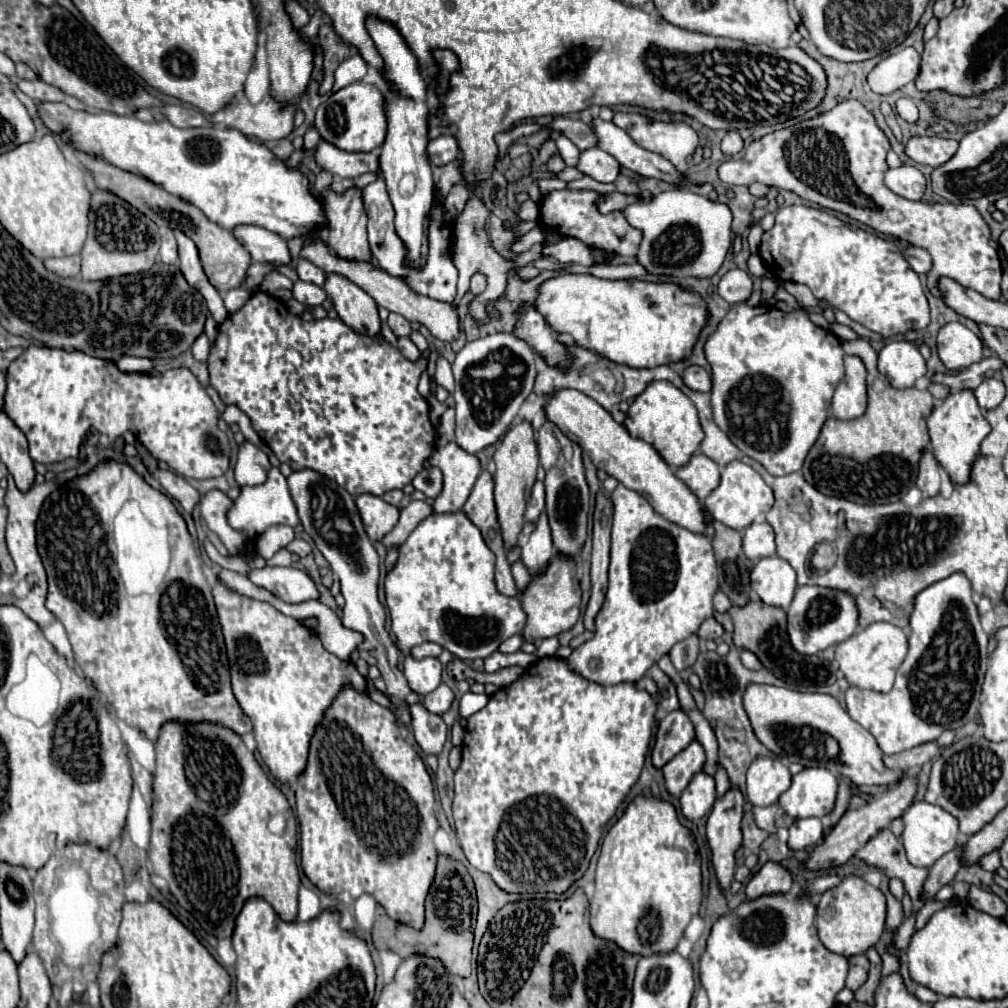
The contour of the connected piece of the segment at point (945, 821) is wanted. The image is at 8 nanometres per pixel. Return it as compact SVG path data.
M926 801L914 803L904 815L904 833L902 833L902 843L908 855L908 861L916 867L926 867L930 869L942 855L952 851L958 845L958 821L952 817L948 811L940 809L938 805L930 805Z

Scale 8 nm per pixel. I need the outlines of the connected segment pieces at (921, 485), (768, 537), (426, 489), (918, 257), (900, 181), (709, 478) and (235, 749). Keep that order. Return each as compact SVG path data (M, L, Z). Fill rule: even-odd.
M926 451L920 461L920 473L916 485L924 497L936 497L940 493L940 483L942 483L942 467L934 459L932 451Z
M766 521L752 523L742 537L742 547L748 559L758 561L764 557L776 555L776 543L774 543L774 529Z
M428 467L416 475L412 485L414 489L422 491L426 497L438 497L440 485L442 485L442 473L436 467Z
M910 247L910 249L904 249L904 257L906 261L910 263L910 267L916 271L916 273L928 273L932 269L932 257L926 249L922 247Z
M900 165L898 169L888 169L886 171L886 185L888 185L888 189L892 189L900 197L920 201L924 191L926 191L926 177L920 173L920 169L912 167L912 165Z
M696 453L686 467L676 471L676 477L682 479L700 499L706 499L720 483L720 467L710 457Z
M166 721L160 729L158 741L156 741L156 773L154 773L154 801L152 801L152 841L148 849L148 859L152 863L152 869L156 875L164 877L170 883L172 895L178 899L178 903L184 909L196 911L198 921L206 931L214 937L230 937L234 931L234 921L236 915L240 913L244 901L248 897L264 897L274 911L284 919L284 921L294 921L298 913L298 887L300 887L300 875L296 867L296 841L298 841L298 829L296 829L296 819L290 809L288 799L284 793L268 779L256 757L246 749L242 743L242 737L238 733L232 733L232 729L224 729L224 725L212 725L210 721L200 721L200 723L178 723L178 721ZM270 821L284 821L284 827L280 833L274 833L270 829Z

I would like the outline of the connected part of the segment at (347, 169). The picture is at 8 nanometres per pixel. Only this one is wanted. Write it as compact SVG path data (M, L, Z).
M320 139L314 151L314 159L320 169L336 177L358 177L368 171L378 171L376 153L348 153L336 149L336 145Z

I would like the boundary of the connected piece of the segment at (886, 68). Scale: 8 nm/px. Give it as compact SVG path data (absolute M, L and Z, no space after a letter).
M906 47L886 59L882 59L868 75L868 85L874 93L888 95L906 83L916 79L920 71L920 53L914 47Z

